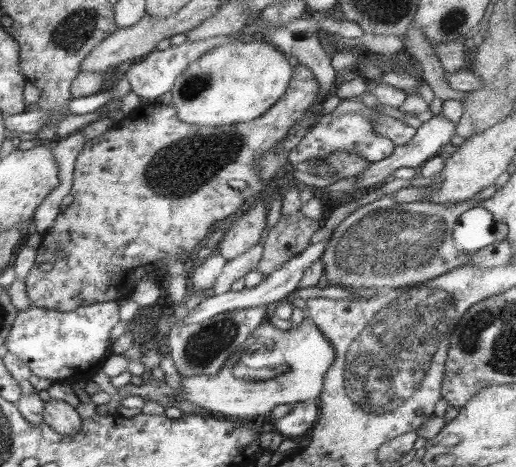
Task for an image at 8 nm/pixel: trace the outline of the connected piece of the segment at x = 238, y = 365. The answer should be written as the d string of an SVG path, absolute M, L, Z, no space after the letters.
M303 320L299 326L296 326L295 324L291 324L291 328L289 330L281 330L278 329L277 327L273 326L271 321L265 321L261 325L258 325L257 328L255 328L251 334L249 334L249 337L240 345L240 347L231 355L229 356L229 359L225 361L223 367L219 369L217 372L217 375L183 375L181 373L181 391L175 391L173 387L169 387L167 385L167 381L162 380L162 381L156 381L153 378L147 379L143 381L142 385L137 386L132 383L128 383L127 385L117 389L116 393L116 399L123 399L125 397L129 397L129 395L140 395L143 397L145 403L147 400L155 400L159 402L165 409L170 408L170 407L177 407L172 405L171 403L174 403L176 398L180 398L181 401L187 400L187 401L192 401L195 403L195 405L207 410L209 413L211 413L211 416L215 413L215 415L223 415L223 417L226 418L231 418L231 419L238 419L238 420L253 420L257 416L264 416L264 415L269 415L270 412L278 405L283 405L285 403L297 403L297 402L309 402L309 401L314 401L317 402L317 399L323 391L323 379L325 379L325 373L327 373L327 370L331 365L333 365L333 361L335 359L335 350L333 347L331 347L331 344L325 337L322 337L322 334L320 331L317 329L317 326L309 321L309 320Z

